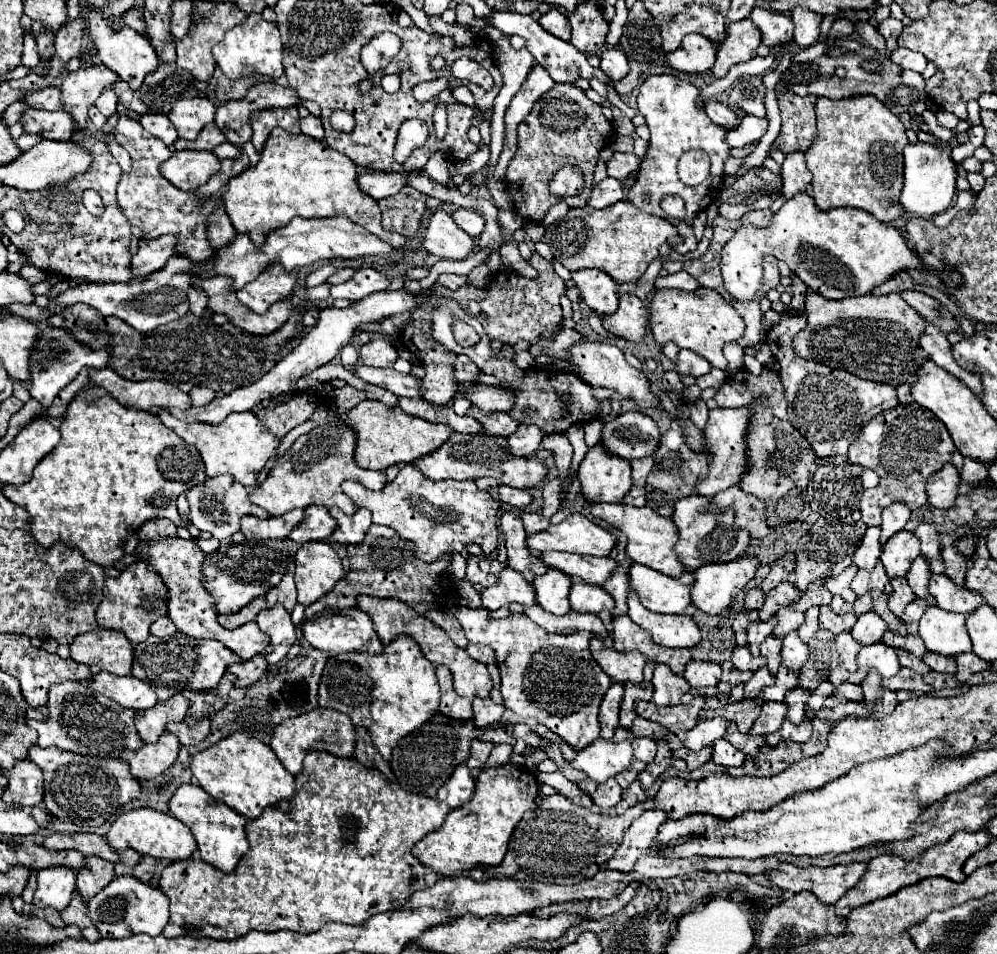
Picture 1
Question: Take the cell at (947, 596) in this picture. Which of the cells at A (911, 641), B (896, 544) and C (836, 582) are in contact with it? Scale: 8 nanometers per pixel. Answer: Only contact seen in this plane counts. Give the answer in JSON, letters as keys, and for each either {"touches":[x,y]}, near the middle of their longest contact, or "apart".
{"A":"apart","B":"apart","C":"apart"}

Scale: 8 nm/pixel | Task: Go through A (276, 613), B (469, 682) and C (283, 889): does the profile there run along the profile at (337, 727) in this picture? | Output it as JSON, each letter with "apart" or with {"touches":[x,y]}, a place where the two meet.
{"A":"apart","B":"apart","C":{"touches":[321,750]}}

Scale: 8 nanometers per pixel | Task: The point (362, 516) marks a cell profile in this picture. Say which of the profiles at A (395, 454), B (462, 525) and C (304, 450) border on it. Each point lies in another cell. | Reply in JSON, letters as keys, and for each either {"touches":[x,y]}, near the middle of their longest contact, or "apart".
{"A":"apart","B":{"touches":[368,510]},"C":{"touches":[342,511]}}

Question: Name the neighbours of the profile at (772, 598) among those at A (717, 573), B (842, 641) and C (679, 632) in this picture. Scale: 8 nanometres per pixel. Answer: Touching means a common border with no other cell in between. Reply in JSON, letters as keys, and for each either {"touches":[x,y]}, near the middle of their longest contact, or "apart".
{"A":"apart","B":"apart","C":"apart"}

